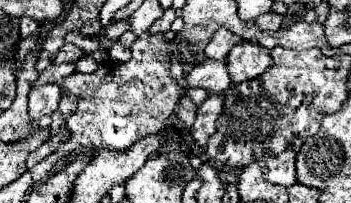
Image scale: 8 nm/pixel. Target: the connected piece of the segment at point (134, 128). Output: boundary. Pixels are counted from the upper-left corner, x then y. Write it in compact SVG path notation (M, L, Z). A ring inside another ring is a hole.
M144 31L132 45L132 59L128 63L102 63L94 73L74 73L62 81L62 93L76 95L78 107L66 119L66 129L70 131L69 141L36 167L42 167L45 177L52 166L68 153L80 147L86 149L116 149L126 151L136 141L156 135L164 129L164 123L174 113L178 97L182 95L180 85L170 77L170 57L168 41L162 33Z

